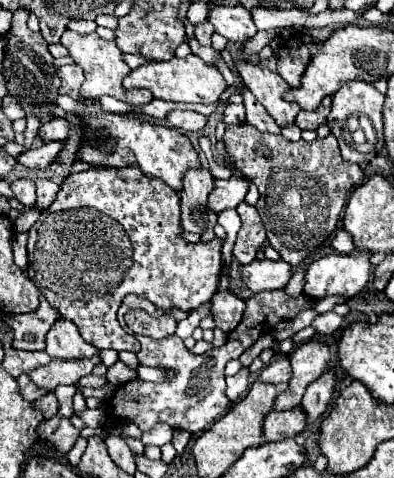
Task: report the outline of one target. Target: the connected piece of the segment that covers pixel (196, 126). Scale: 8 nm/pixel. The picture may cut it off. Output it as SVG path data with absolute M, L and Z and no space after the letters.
M170 111L166 123L180 131L202 131L206 127L206 117L196 111Z

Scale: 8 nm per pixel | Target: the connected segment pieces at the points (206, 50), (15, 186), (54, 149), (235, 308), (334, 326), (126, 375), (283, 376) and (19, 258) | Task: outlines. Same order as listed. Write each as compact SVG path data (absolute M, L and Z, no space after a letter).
M186 36L185 42L189 44L192 53L203 59L203 61L206 61L206 63L212 63L212 65L214 65L216 59L220 57L218 51L214 51L212 47L204 47L200 45L196 38L190 39Z
M18 179L10 187L12 187L12 191L14 191L14 195L16 195L16 199L20 203L34 205L34 201L36 201L36 187L34 187L32 179Z
M60 141L44 143L38 149L30 149L30 151L22 153L18 157L18 163L22 163L28 169L44 169L44 167L48 167L56 159L56 155L58 155L60 149L62 149Z
M220 291L212 297L210 313L216 321L216 327L222 329L224 333L230 333L242 319L244 309L246 309L246 303L242 299L238 299L234 293Z
M330 311L330 313L322 313L322 315L318 315L316 319L314 319L314 327L318 329L318 333L320 335L330 335L330 333L336 333L338 329L340 329L340 325L342 325L342 317L340 315L336 315L334 311Z
M116 361L112 367L108 367L108 373L106 373L106 379L114 385L124 385L128 379L134 379L134 377L136 377L134 371L122 361Z
M288 357L284 359L274 359L270 365L266 365L260 371L260 379L266 383L288 383L292 377L292 367Z
M16 233L16 235L14 235L14 261L16 261L16 265L26 273L26 267L28 267L26 235L22 235L22 233Z

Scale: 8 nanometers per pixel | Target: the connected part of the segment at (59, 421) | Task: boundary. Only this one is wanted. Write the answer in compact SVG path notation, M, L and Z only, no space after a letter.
M62 415L42 421L42 425L38 427L38 433L40 433L40 439L44 439L56 451L64 451L64 453L68 453L74 447L76 439L80 437L80 431L70 423L68 417L62 417Z

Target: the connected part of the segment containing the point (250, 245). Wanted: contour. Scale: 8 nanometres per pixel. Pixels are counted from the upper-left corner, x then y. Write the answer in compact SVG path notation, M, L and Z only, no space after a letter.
M240 203L236 211L242 219L242 227L238 231L238 239L234 245L234 257L238 259L238 263L246 265L256 259L256 251L266 241L266 233L256 207L250 207L248 203Z

